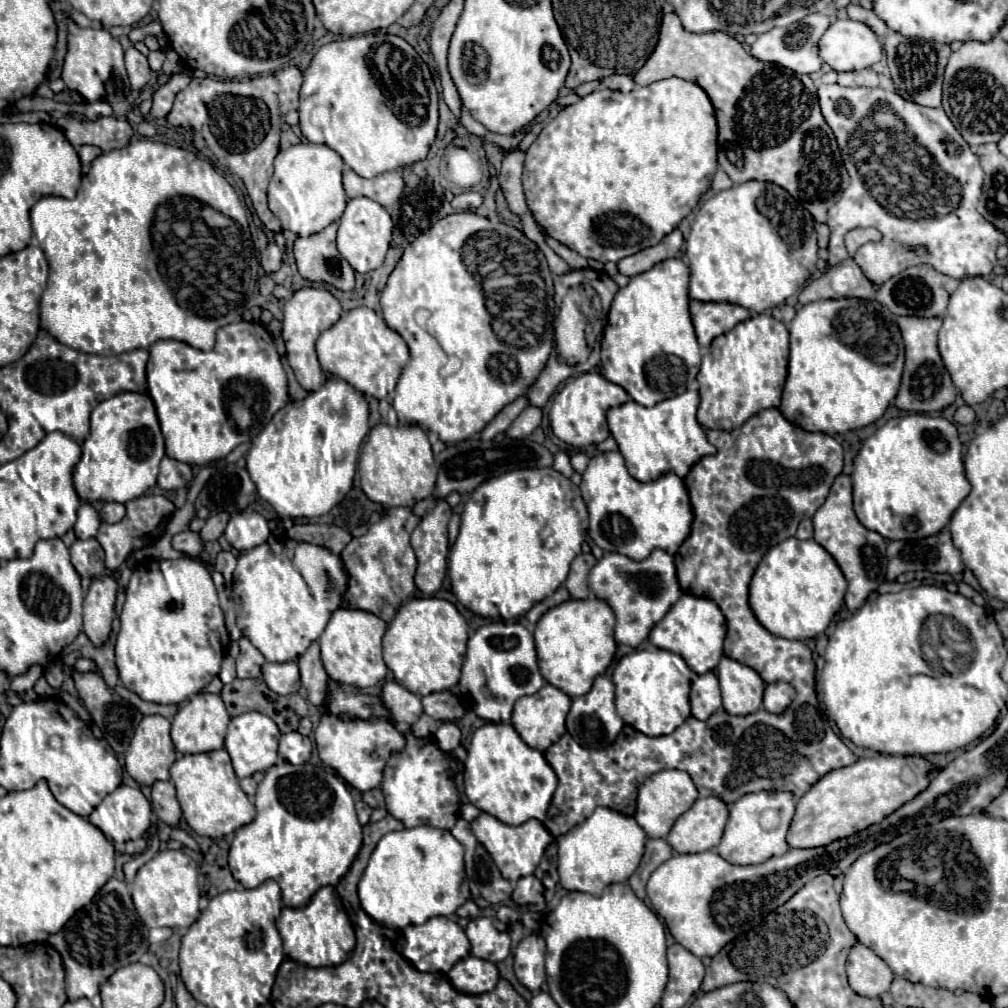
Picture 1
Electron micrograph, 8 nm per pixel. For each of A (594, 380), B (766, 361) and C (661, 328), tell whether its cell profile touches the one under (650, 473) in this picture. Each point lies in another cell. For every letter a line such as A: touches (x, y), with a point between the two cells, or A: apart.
A: touches (608, 410)
B: touches (696, 412)
C: touches (658, 402)

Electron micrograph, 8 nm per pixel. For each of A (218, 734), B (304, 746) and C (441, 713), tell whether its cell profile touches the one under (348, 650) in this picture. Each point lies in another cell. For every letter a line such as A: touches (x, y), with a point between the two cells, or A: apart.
A: apart
B: apart
C: apart

